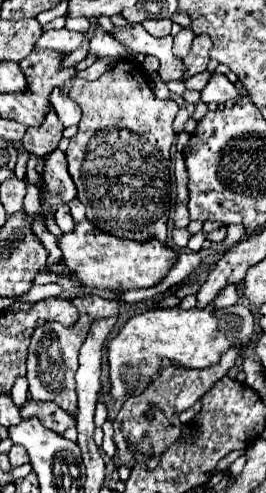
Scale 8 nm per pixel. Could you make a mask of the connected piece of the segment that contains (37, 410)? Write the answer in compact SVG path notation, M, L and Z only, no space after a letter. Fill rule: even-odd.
M28 400L22 408L20 408L22 418L38 418L46 428L64 434L70 426L74 426L74 418L68 416L64 410L60 410L60 406L56 406L54 402L34 402Z

